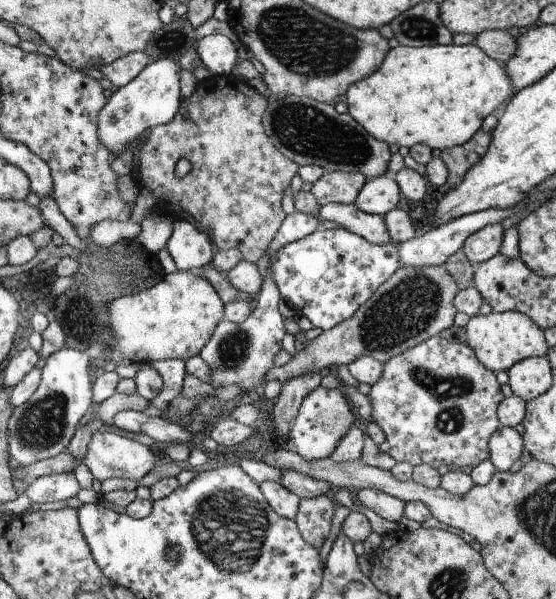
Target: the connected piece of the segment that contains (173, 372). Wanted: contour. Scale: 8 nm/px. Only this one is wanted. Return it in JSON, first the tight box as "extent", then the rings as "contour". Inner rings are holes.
{"extent":[150,359,184,411],"contour":[[[166,359],[163,361],[152,361],[150,367],[154,367],[160,373],[163,380],[163,389],[150,400],[150,407],[164,411],[168,404],[182,391],[182,379],[184,378],[184,361],[180,359]]]}

